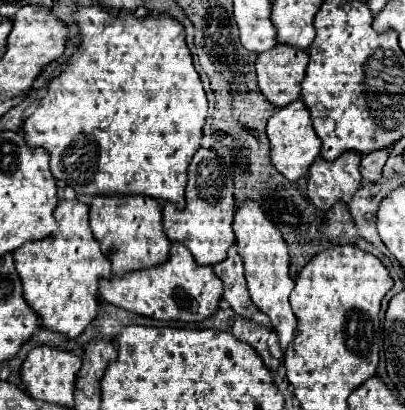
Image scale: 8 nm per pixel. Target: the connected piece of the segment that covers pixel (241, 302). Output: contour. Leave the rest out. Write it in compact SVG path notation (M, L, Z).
M236 246L230 248L228 258L222 264L214 266L214 272L224 282L224 300L230 304L230 308L238 316L242 316L246 320L252 320L252 316L258 312L258 308L250 300L246 280L244 280L242 258L238 256Z

